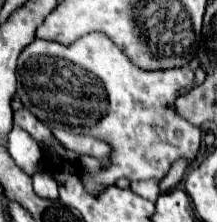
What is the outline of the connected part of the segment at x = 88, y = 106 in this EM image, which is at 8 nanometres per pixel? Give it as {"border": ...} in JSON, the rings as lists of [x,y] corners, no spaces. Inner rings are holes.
{"border":[[[88,33],[72,45],[34,39],[18,57],[16,77],[18,97],[40,121],[54,129],[92,135],[114,147],[108,166],[98,173],[87,170],[80,173],[91,195],[98,196],[120,177],[130,181],[160,181],[174,161],[186,159],[194,163],[200,151],[200,127],[176,113],[178,93],[194,85],[194,71],[190,67],[140,71],[108,37]]]}

